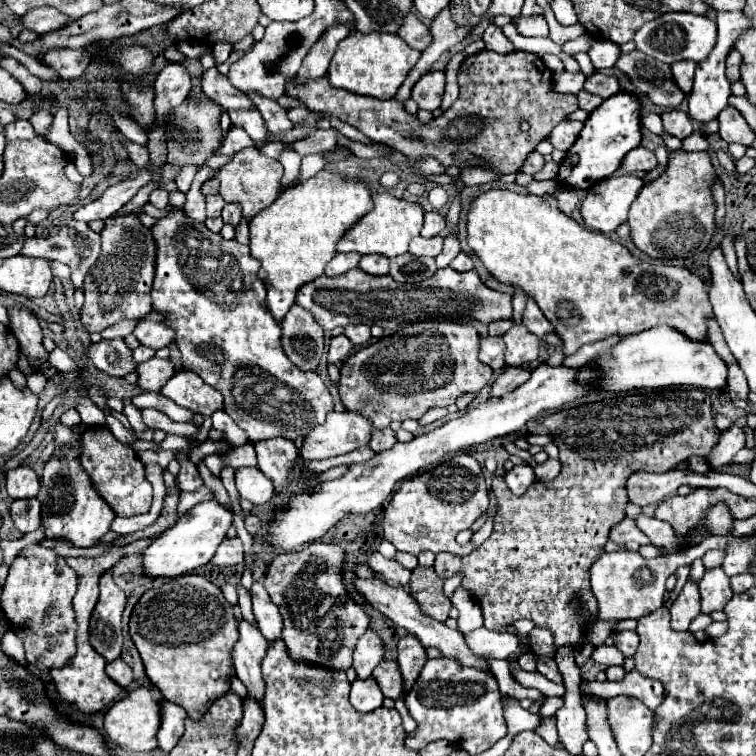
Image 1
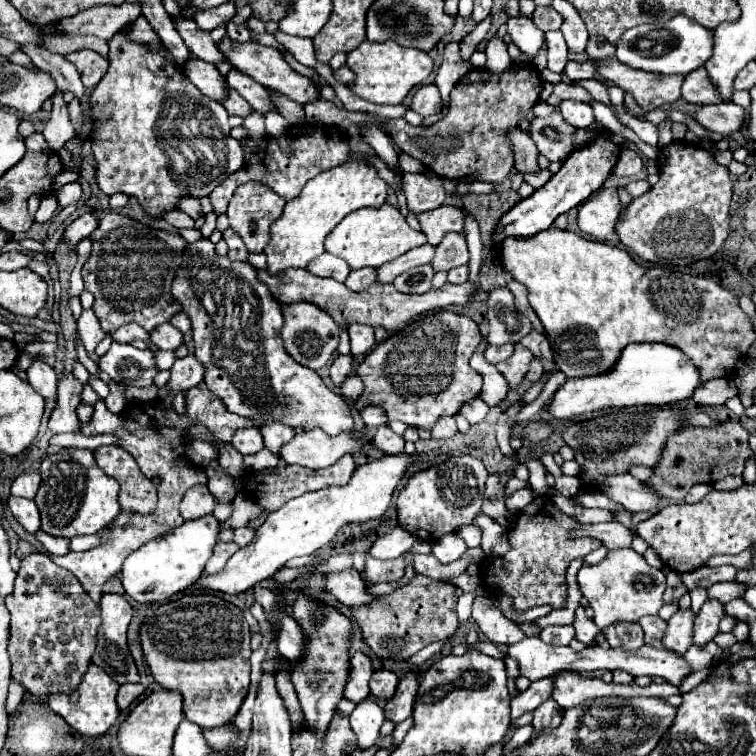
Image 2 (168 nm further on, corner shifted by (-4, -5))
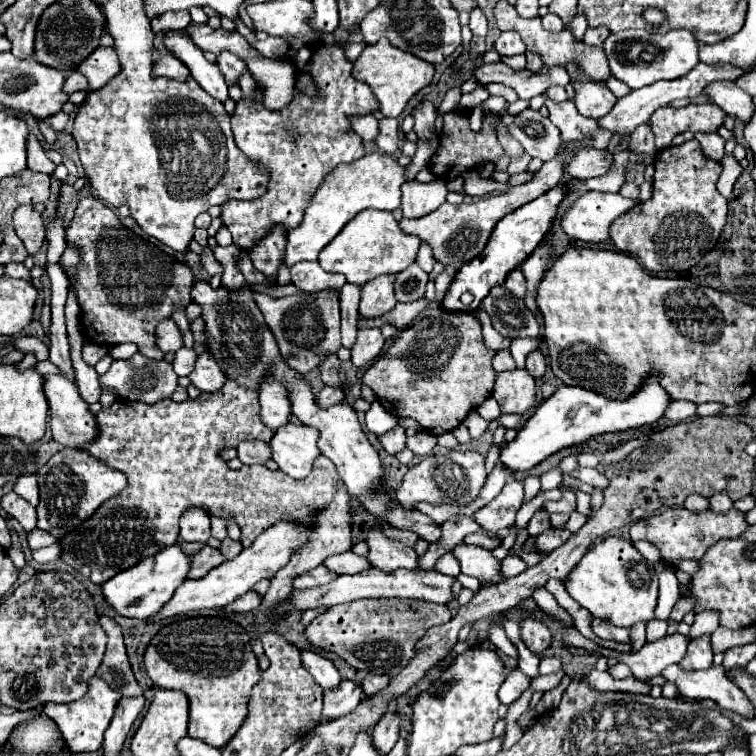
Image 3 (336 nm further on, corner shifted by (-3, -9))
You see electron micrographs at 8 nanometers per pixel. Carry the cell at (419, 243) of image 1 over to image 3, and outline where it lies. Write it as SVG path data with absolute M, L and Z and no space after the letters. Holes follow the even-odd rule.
M379 275L363 285L361 305L359 305L361 317L379 317L395 307L397 303L393 295L395 277L397 275Z

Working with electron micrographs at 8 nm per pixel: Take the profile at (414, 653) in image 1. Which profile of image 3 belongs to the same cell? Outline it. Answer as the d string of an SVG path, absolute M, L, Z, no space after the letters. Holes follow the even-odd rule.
M387 711L373 727L371 737L375 737L375 747L379 747L379 753L387 755L393 749L393 745L399 739L401 723L403 723L403 715L399 715L397 711Z

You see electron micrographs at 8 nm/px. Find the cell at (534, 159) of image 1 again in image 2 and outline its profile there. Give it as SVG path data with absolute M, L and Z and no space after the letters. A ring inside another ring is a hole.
M514 127L508 133L508 139L512 143L512 151L514 151L514 167L520 173L536 173L540 171L538 167L538 151L536 145L532 143L530 135L526 135L520 127Z

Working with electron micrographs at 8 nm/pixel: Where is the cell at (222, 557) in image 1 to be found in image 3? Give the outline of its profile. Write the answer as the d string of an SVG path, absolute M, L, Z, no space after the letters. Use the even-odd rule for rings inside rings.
M203 547L195 559L191 561L191 575L187 575L189 579L199 579L199 577L205 577L211 569L215 569L217 565L221 565L225 561L223 553L219 549L213 549L213 547Z

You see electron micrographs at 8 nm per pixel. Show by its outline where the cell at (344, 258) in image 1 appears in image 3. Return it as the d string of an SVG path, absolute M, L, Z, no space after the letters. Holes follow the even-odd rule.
M303 261L291 267L291 281L303 291L321 291L321 289L339 289L345 285L341 273L325 271L317 261Z

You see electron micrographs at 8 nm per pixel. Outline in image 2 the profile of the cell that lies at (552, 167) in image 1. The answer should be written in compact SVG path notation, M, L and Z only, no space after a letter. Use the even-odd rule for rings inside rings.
M540 169L538 173L528 173L528 175L524 175L524 181L526 181L528 185L532 185L534 189L540 189L550 177L552 177L552 173L550 173L548 169Z

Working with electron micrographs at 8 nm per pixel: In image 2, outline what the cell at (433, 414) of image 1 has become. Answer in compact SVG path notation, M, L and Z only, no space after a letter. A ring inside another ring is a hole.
M442 417L434 427L432 427L432 437L434 439L448 439L456 435L456 419L454 417Z

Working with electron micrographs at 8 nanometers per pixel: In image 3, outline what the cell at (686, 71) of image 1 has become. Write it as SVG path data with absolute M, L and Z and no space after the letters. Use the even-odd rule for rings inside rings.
M713 81L703 89L703 95L731 117L737 117L745 123L753 117L755 107L751 97L733 81Z

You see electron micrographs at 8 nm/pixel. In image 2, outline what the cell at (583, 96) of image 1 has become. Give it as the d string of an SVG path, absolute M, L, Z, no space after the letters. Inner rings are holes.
M560 101L558 107L562 117L574 127L588 127L588 123L594 121L592 107L584 101Z

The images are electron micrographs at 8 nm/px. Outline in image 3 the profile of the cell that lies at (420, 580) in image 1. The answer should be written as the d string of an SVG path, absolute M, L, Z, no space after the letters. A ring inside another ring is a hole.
M361 599L347 605L335 605L307 625L307 637L315 647L329 649L355 669L395 677L415 655L415 643L429 627L451 619L447 605L423 599Z

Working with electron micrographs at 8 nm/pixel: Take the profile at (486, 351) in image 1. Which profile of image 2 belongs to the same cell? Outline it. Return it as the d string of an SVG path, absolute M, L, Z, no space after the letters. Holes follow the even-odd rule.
M506 343L506 345L500 345L500 347L490 345L490 347L486 349L484 357L486 357L486 361L488 361L488 363L496 365L496 363L500 363L500 361L504 361L504 359L512 357L512 353L514 353L514 345L512 345L512 343Z

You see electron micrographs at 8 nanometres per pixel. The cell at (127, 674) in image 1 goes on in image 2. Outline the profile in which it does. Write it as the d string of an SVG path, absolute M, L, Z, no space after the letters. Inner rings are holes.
M126 683L126 685L120 685L118 697L116 697L116 703L118 703L120 711L126 711L126 709L132 705L132 701L136 701L144 691L146 691L146 687L140 685L140 683Z

